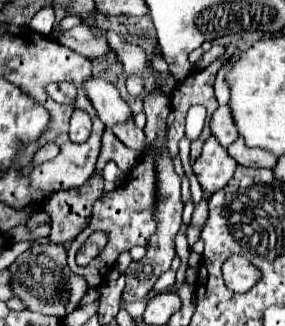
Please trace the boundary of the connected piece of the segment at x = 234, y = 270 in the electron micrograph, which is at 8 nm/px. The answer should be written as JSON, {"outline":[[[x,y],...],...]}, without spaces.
{"outline":[[[238,255],[230,256],[228,262],[224,262],[222,273],[228,289],[236,293],[248,292],[248,288],[252,288],[252,284],[260,278],[260,272],[252,268],[244,256]]]}

